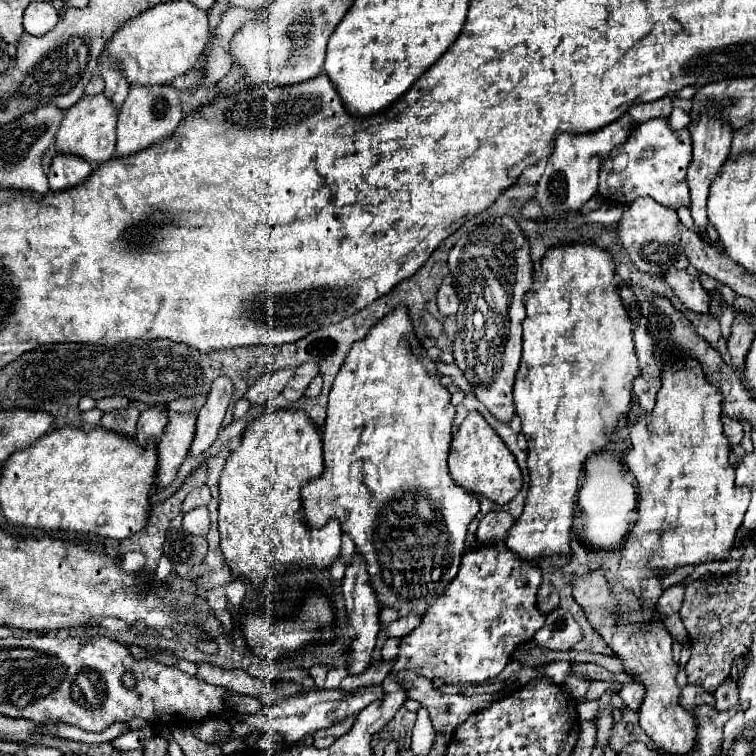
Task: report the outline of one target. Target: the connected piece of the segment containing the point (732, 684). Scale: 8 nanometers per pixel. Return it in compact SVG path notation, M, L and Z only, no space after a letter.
M728 678L724 684L720 684L714 692L714 700L718 710L728 710L738 702L738 684L734 678Z

